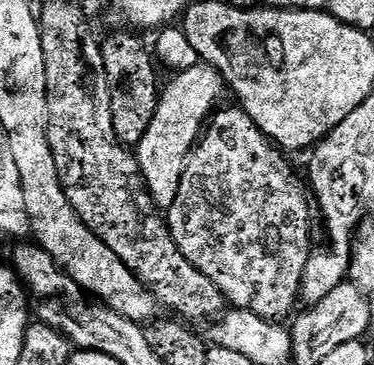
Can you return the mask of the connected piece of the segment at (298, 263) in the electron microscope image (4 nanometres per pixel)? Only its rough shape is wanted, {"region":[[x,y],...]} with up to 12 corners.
{"region":[[238,105],[165,211],[232,308],[283,321],[313,254],[305,183]]}

